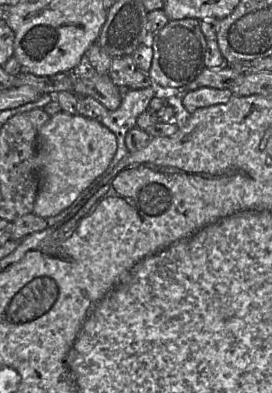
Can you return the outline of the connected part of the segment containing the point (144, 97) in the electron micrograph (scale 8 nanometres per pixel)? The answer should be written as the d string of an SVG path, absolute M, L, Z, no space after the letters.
M154 85L139 90L127 89L122 93L120 106L114 111L108 110L105 116L97 119L114 133L117 139L117 149L106 173L86 191L85 197L103 177L110 174L116 165L128 155L125 136L129 130L136 126L138 116L148 109L149 102L156 95L157 90Z

